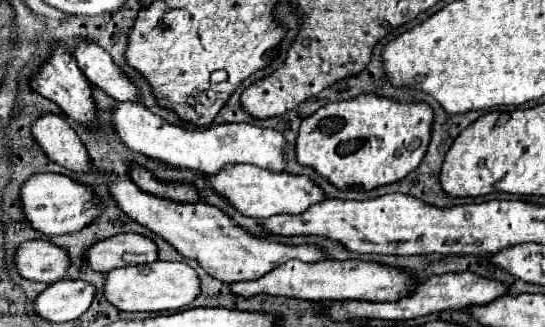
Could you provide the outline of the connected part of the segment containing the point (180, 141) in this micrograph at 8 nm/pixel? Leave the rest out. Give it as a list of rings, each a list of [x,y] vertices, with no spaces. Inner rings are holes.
[[[114,103],[110,107],[110,123],[120,141],[136,153],[144,153],[152,159],[160,159],[172,165],[196,169],[202,173],[216,173],[228,163],[254,163],[256,167],[270,171],[284,171],[284,137],[274,129],[262,129],[250,123],[224,123],[208,129],[182,129],[166,123],[158,115],[150,113],[142,103]]]

